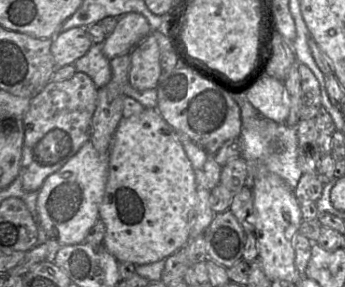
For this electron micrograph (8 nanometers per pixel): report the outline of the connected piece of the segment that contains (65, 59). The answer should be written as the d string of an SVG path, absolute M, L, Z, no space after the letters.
M74 27L58 32L51 45L51 53L57 68L74 64L84 56L92 46L86 27Z

